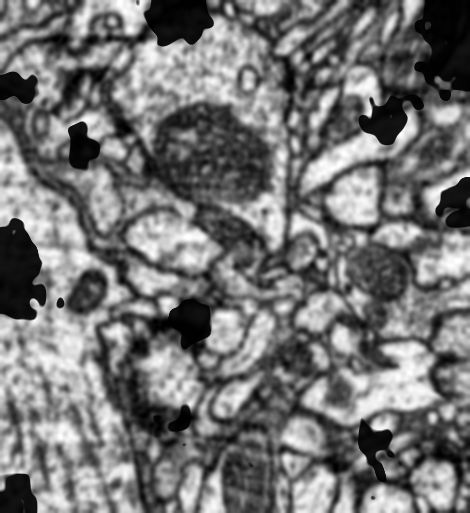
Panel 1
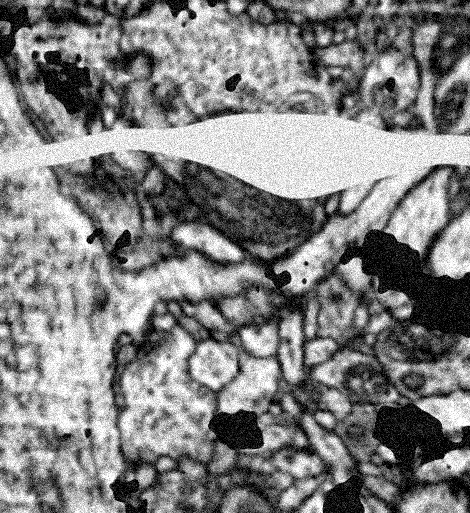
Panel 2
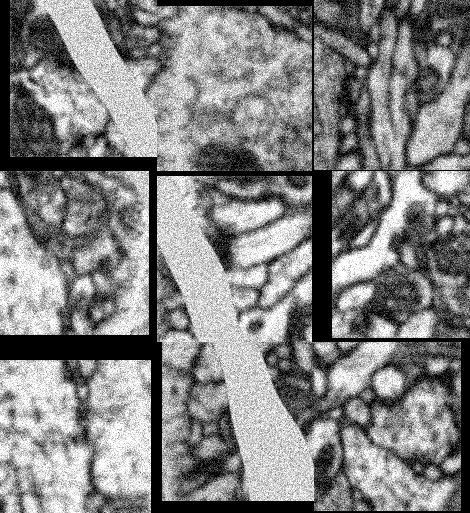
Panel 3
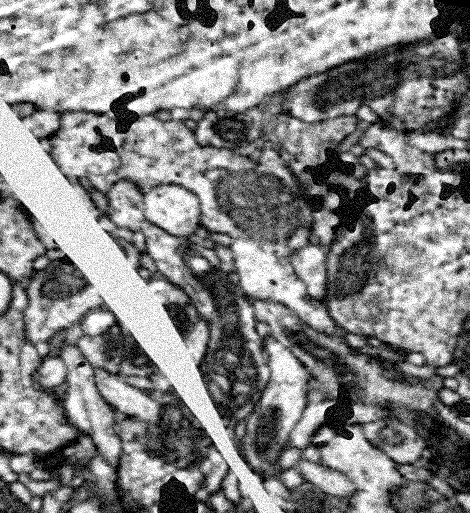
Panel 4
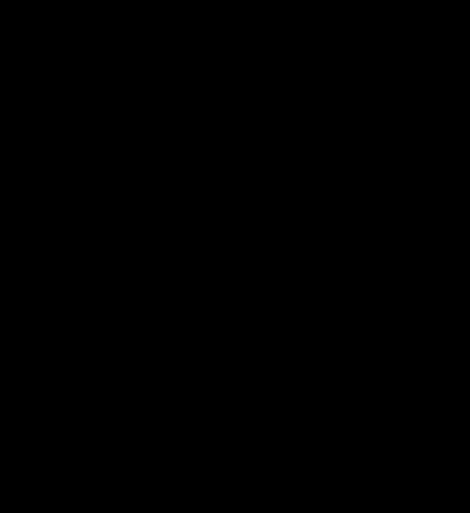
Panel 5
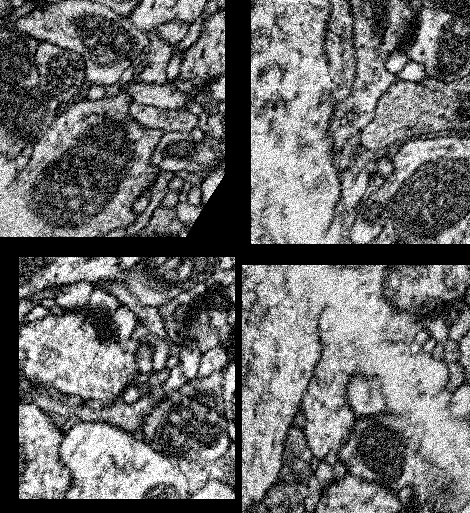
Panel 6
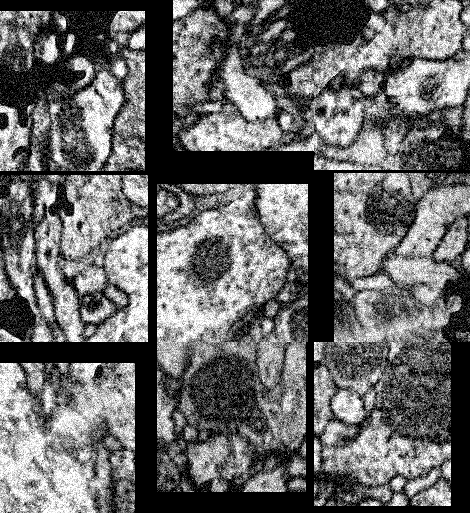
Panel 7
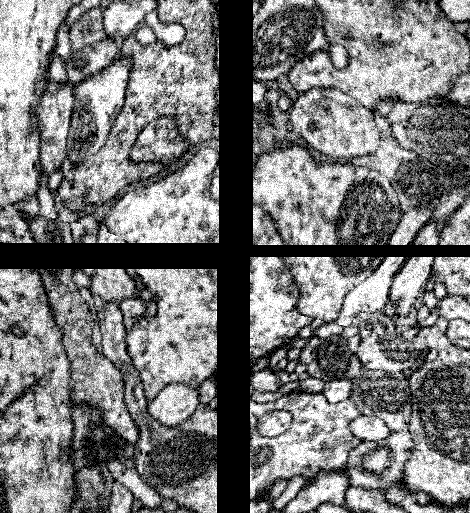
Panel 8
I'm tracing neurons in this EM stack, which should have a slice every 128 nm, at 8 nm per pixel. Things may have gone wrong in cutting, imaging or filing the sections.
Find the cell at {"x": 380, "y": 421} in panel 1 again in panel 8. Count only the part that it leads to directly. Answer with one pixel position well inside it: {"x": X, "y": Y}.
{"x": 369, "y": 428}

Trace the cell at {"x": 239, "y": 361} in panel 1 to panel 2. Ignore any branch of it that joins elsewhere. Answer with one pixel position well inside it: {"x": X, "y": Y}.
{"x": 262, "y": 342}

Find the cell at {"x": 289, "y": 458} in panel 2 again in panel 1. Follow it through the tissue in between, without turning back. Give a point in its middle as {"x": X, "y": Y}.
{"x": 295, "y": 466}

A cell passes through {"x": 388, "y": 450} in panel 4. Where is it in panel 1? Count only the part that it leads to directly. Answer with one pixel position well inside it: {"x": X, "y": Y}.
{"x": 362, "y": 99}

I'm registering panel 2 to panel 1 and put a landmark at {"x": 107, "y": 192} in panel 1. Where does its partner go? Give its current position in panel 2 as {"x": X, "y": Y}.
{"x": 107, "y": 187}

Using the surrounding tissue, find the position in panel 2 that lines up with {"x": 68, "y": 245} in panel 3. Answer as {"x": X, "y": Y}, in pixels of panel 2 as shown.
{"x": 114, "y": 228}

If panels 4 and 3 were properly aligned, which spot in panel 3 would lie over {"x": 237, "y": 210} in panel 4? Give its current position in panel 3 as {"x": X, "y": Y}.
{"x": 166, "y": 303}

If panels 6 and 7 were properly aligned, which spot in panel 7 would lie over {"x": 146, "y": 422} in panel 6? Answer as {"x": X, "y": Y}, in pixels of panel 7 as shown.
{"x": 339, "y": 144}

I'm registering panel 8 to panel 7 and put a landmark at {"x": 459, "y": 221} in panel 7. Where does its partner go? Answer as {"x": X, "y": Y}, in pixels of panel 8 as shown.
{"x": 437, "y": 223}

